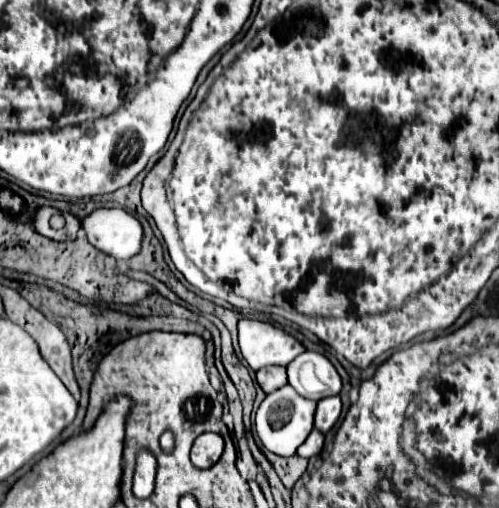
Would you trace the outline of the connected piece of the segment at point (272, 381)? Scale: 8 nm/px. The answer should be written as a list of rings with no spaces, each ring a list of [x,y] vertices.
[[[273,366],[273,368],[261,368],[257,372],[257,382],[263,388],[265,394],[271,394],[275,390],[279,390],[281,386],[287,384],[287,372],[281,366]]]

